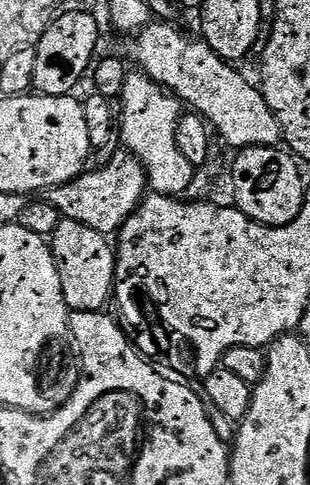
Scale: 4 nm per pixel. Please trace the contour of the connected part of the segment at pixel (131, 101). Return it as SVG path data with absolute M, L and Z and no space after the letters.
M131 73L121 96L123 103L123 143L126 150L141 160L148 172L149 183L156 192L172 197L182 196L193 181L196 164L183 155L179 147L179 121L185 107L166 87L144 73Z

